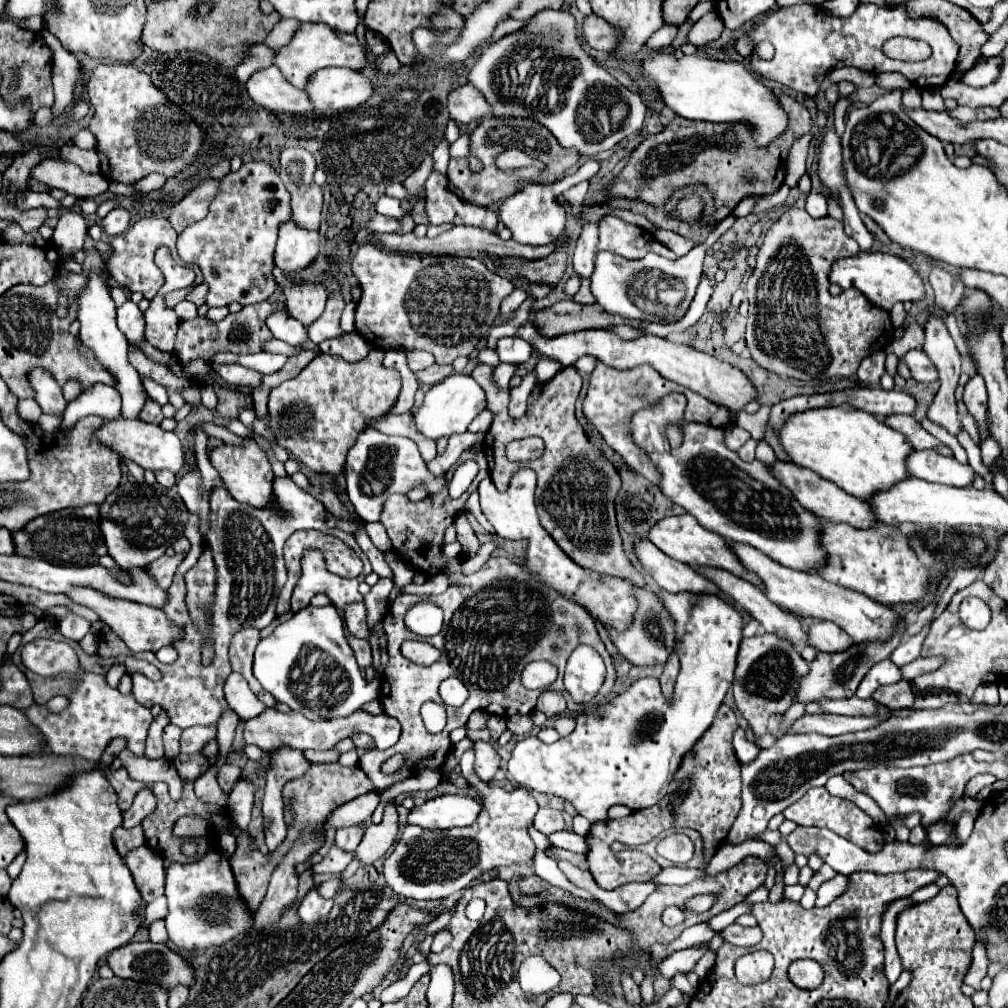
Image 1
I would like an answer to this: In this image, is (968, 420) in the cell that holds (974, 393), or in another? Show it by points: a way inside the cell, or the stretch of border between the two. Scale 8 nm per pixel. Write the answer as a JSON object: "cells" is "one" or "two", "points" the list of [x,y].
{"cells":"two","points":[[969,414],[973,415],[973,417],[977,419],[977,423],[979,424],[980,429],[980,436],[982,440]]}

